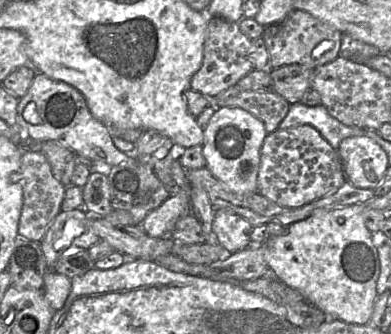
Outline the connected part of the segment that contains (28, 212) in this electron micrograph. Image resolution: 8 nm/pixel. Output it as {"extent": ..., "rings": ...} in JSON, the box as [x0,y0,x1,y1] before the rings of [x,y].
{"extent":[18,148,66,241],"rings":[[[38,148],[23,150],[21,173],[23,206],[18,224],[18,235],[29,240],[41,241],[53,220],[62,211],[66,186],[55,178],[46,156]]]}

